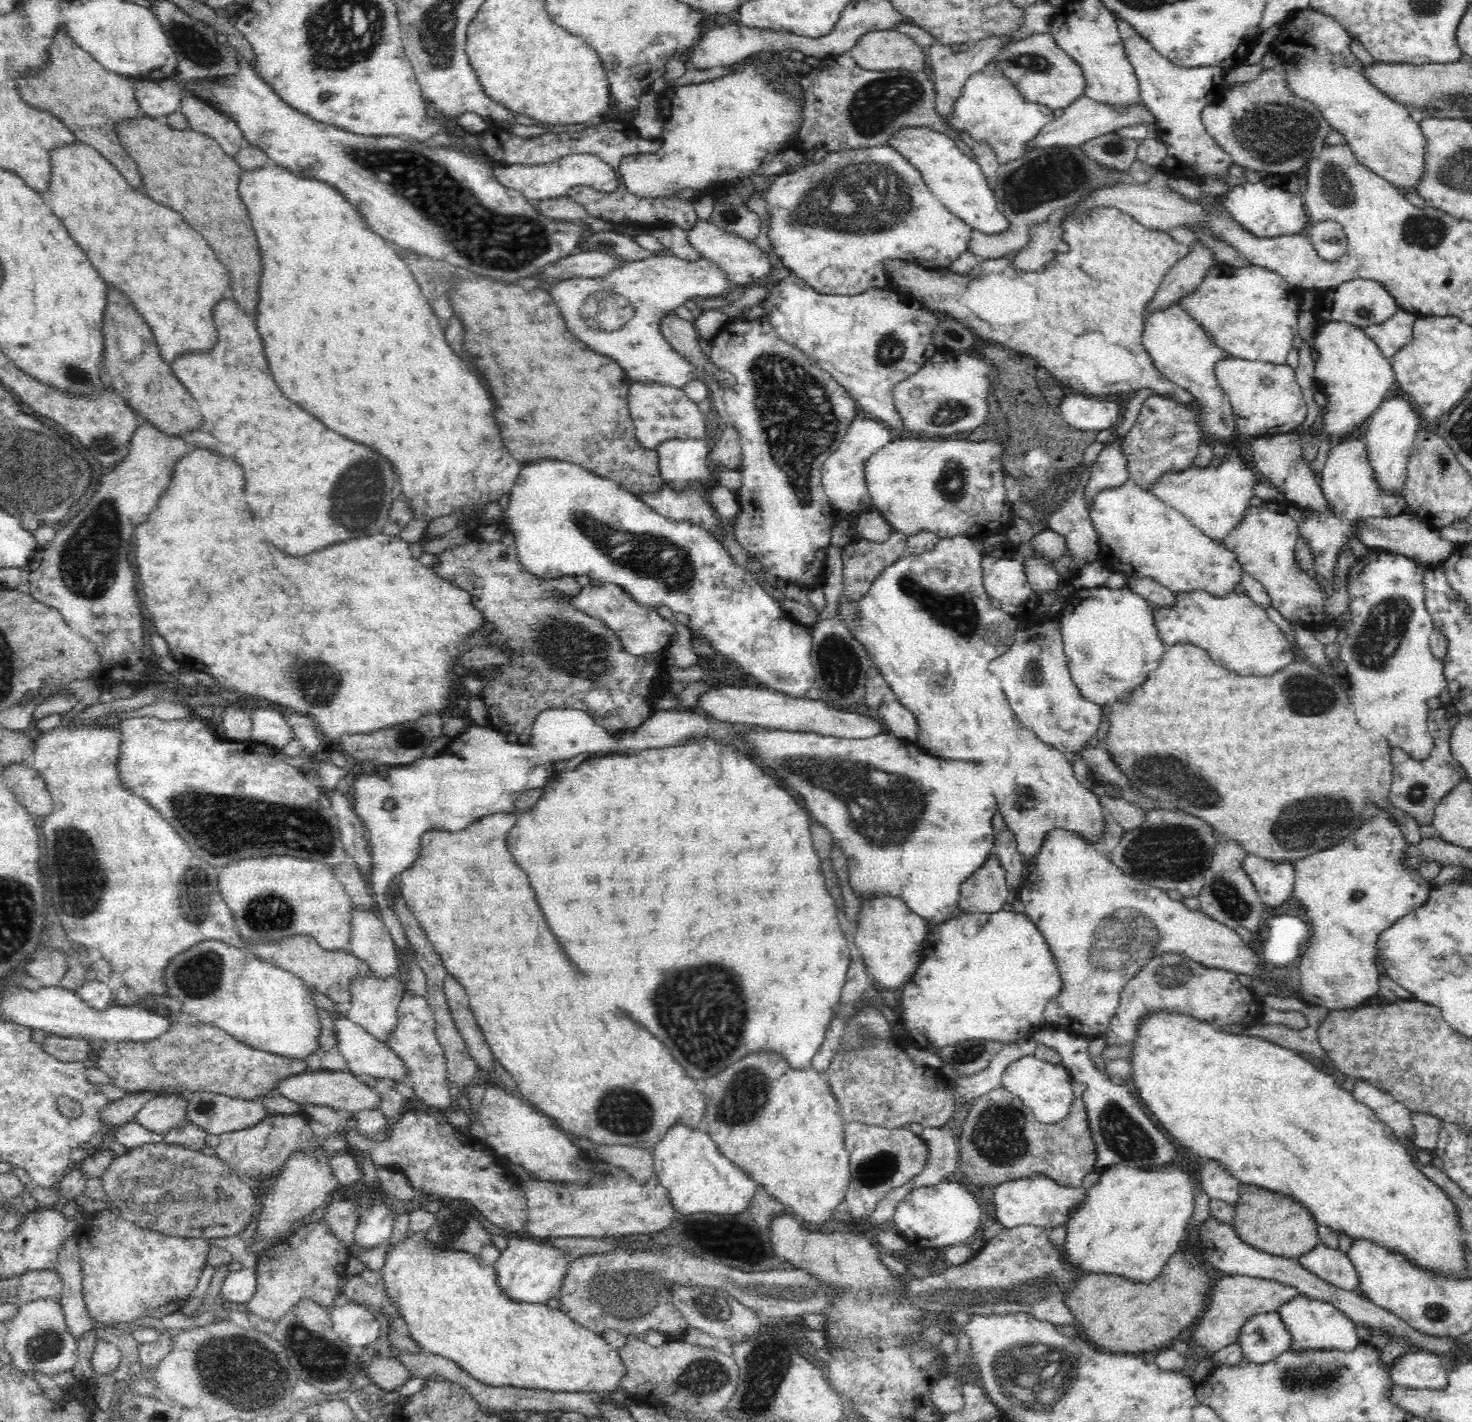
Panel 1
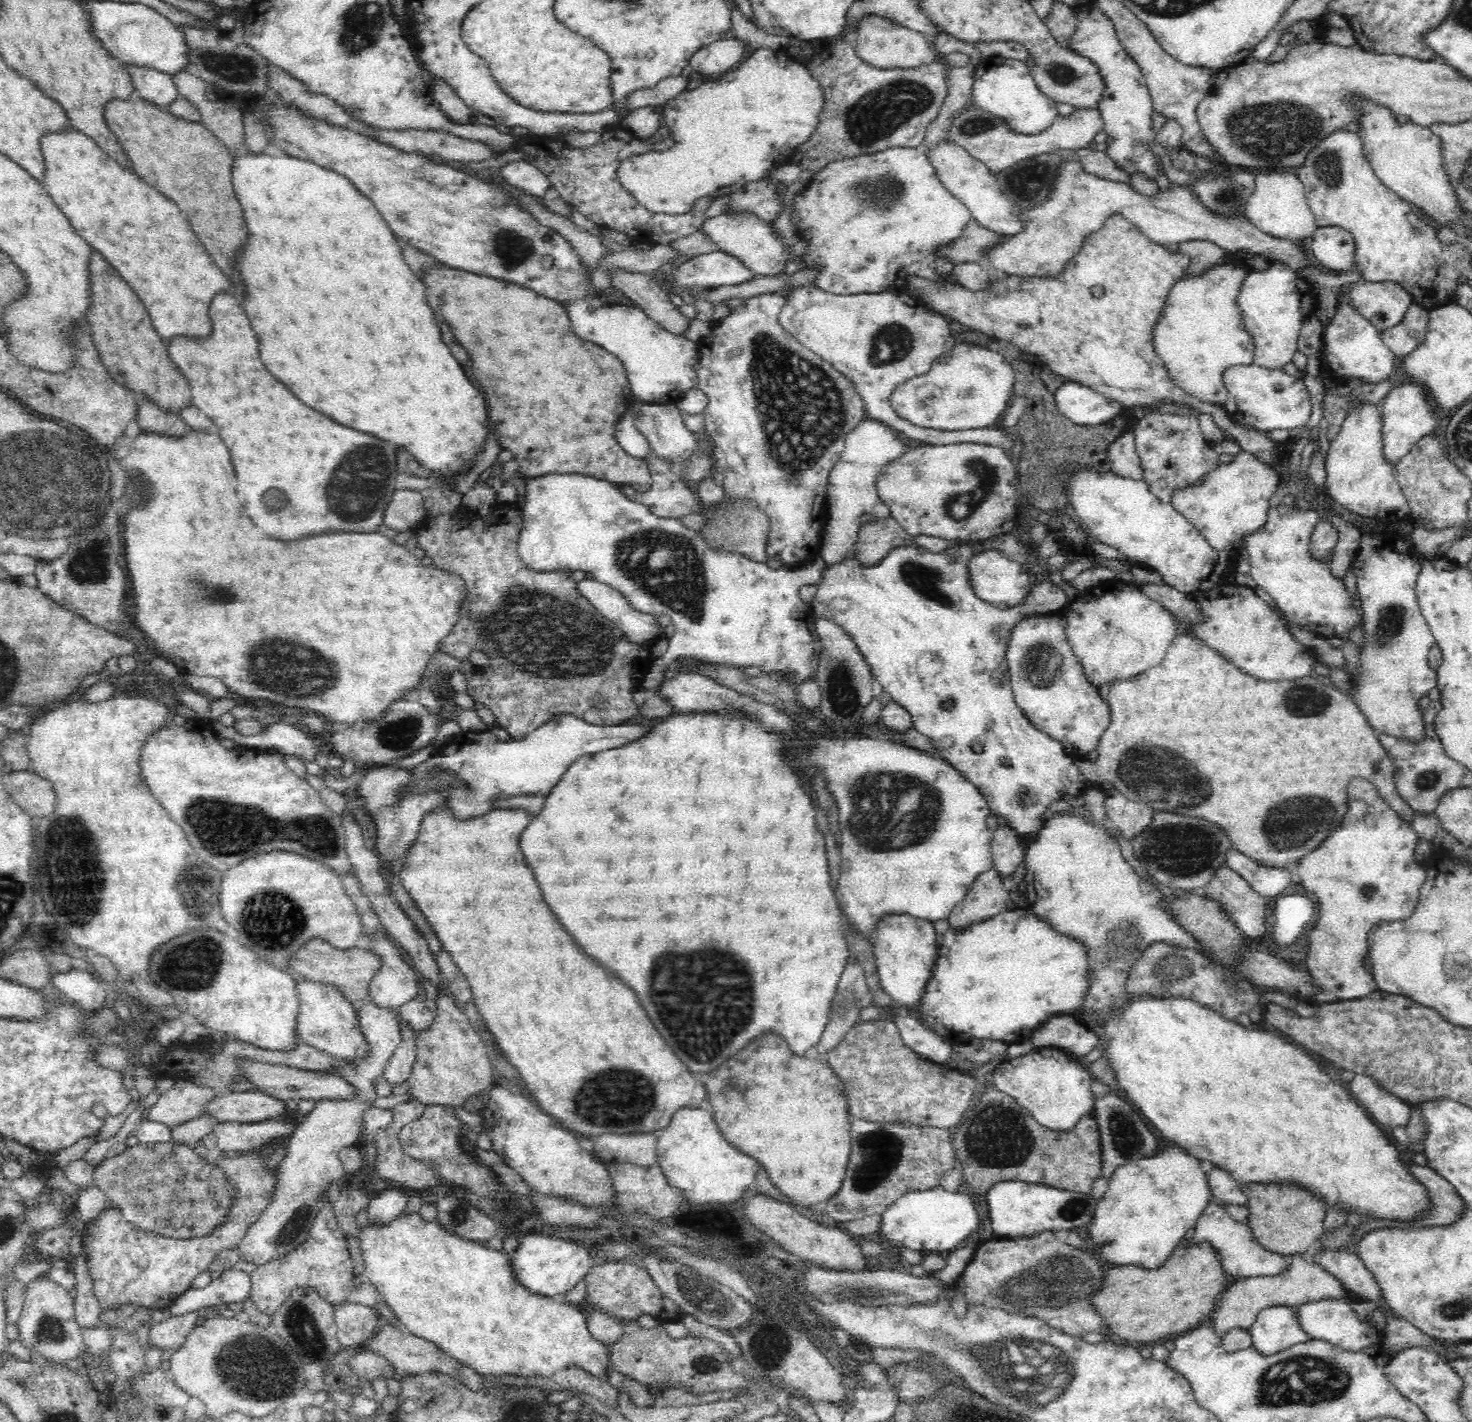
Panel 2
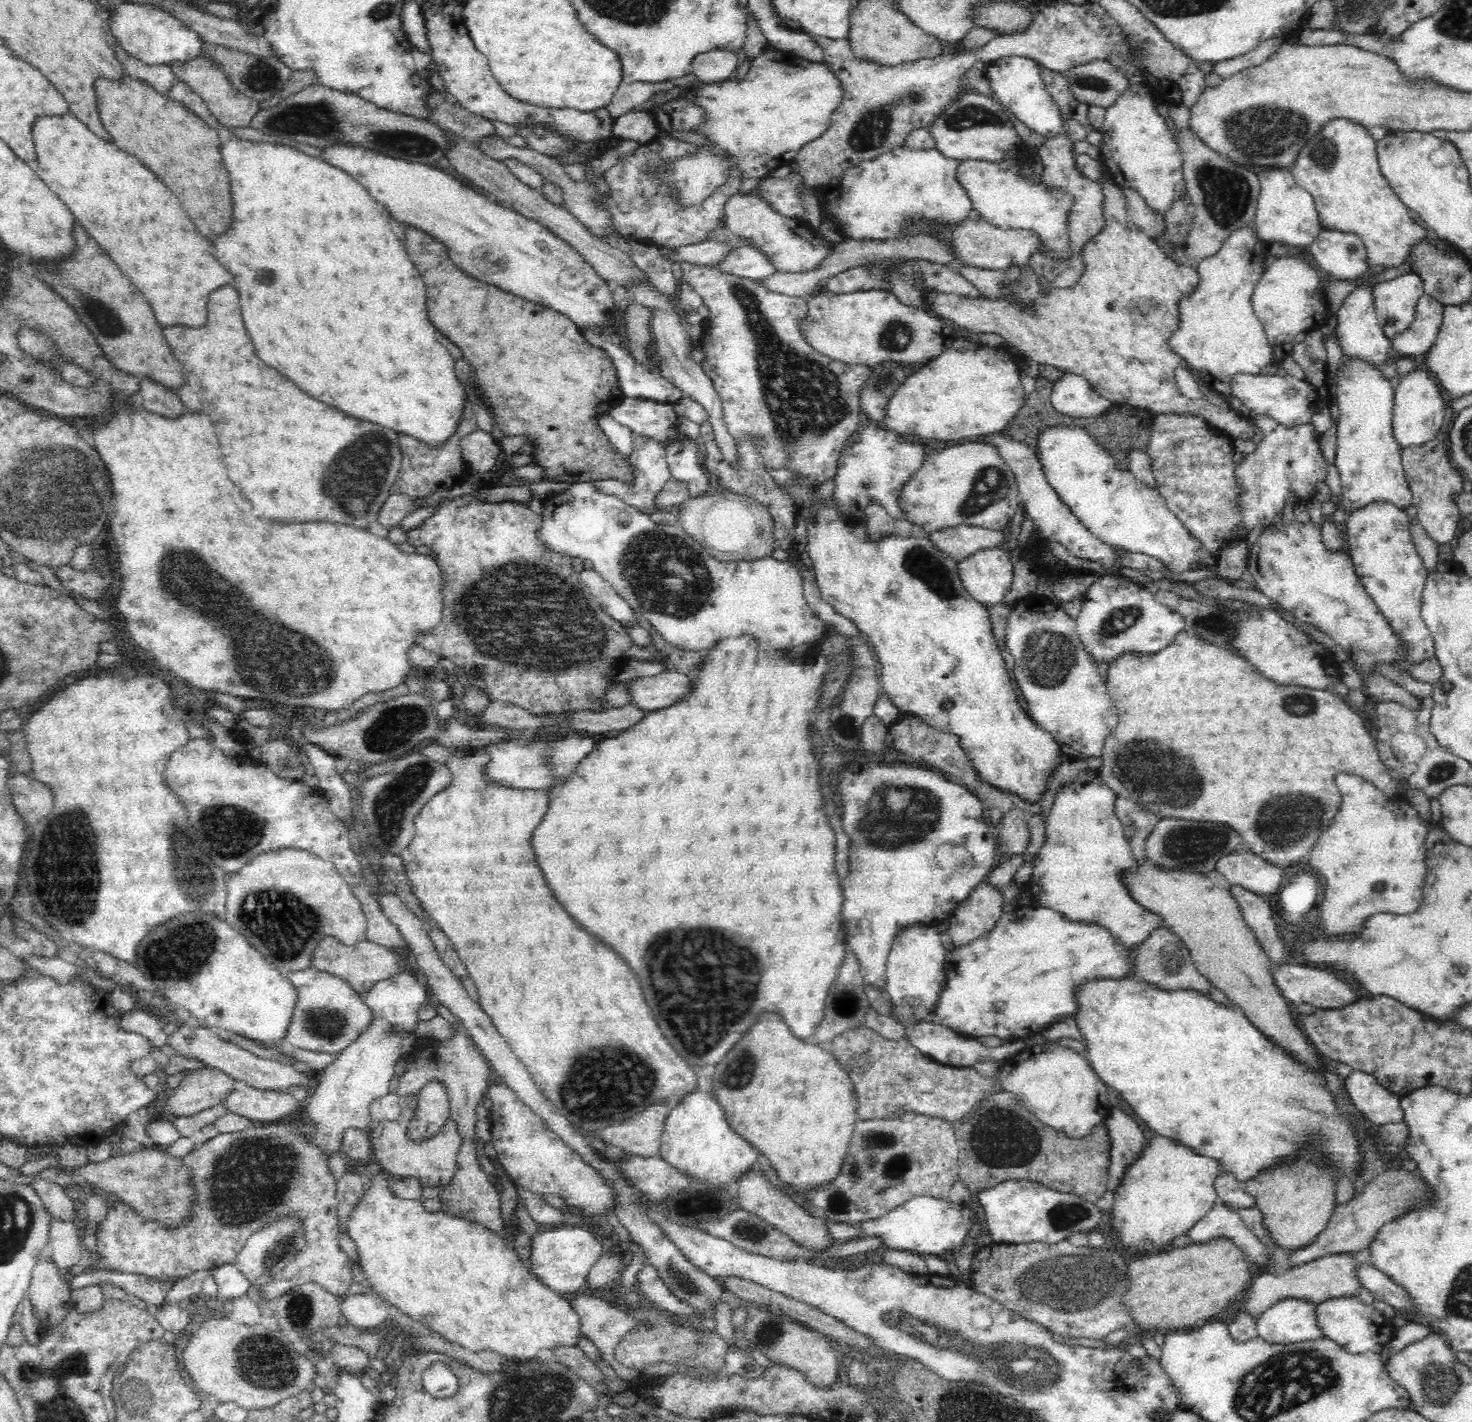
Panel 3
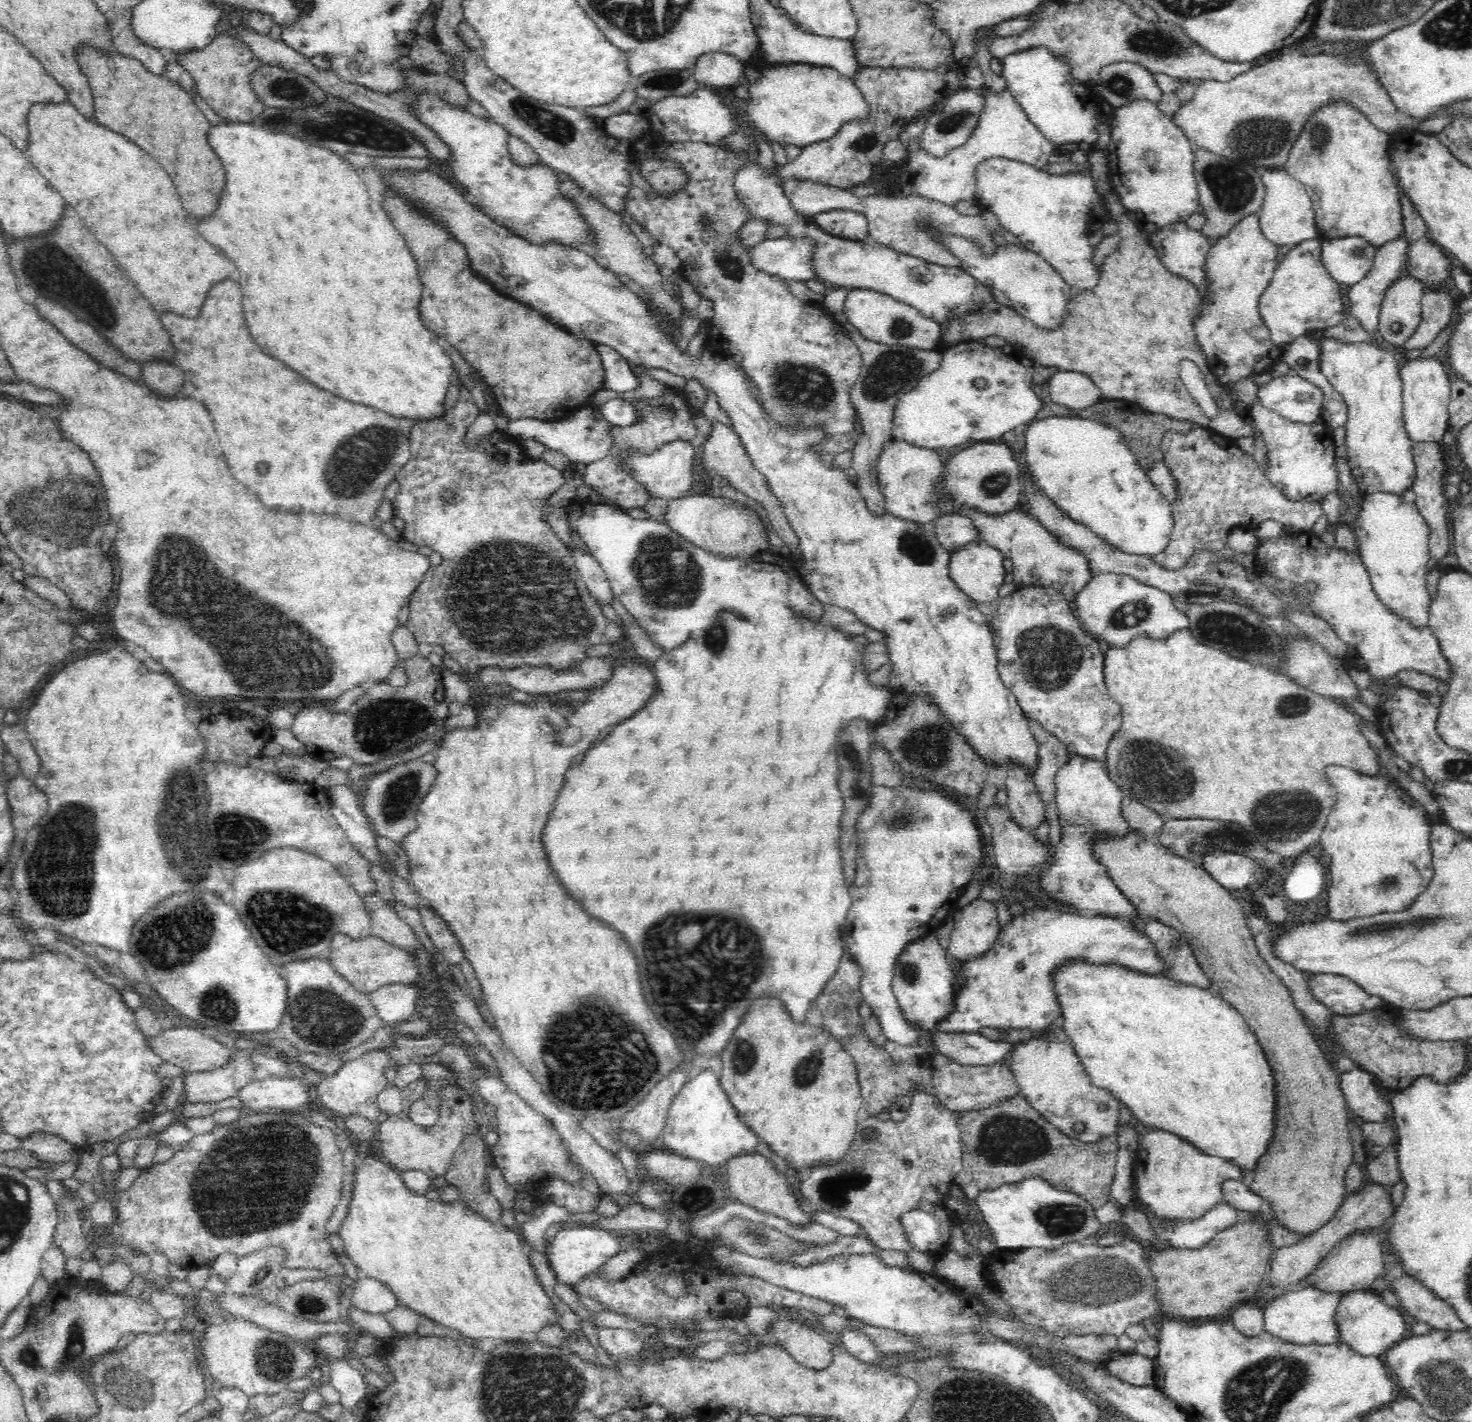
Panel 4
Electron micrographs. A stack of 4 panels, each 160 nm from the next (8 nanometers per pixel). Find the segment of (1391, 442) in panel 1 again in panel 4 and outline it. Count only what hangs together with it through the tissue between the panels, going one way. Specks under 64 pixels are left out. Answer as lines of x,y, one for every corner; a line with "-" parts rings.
1416,358
1401,364
1402,417
1404,429
1414,443
1434,443
1442,441
1449,426
1449,404
1451,386
1449,368
1437,358

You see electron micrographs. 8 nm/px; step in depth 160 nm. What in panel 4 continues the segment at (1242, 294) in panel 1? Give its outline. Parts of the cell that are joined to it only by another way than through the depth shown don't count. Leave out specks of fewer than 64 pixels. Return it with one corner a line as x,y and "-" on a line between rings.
1318,237
1293,246
1280,259
1268,289
1262,294
1258,310
1264,324
1270,331
1270,338
1276,345
1296,340
1299,336
1316,330
1338,326
1346,318
1347,308
1340,295
1339,283
1330,276
1322,263
1323,239

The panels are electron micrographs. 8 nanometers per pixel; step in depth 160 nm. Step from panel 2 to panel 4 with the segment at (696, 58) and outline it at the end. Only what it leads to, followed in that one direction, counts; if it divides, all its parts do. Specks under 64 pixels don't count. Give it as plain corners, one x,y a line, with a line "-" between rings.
716,52
699,56
692,71
694,78
706,86
730,86
740,83
744,68
739,58

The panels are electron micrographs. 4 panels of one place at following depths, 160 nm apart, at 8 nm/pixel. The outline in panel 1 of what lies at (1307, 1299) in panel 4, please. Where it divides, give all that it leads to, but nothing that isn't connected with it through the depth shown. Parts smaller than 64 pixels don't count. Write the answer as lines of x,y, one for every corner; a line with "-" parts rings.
1278,1311
1259,1313
1251,1317
1248,1323
1242,1326
1238,1336
1238,1343
1240,1343
1246,1359
1254,1363
1264,1364
1270,1362
1274,1357
1280,1356
1290,1348
1292,1335
1290,1335
1286,1325
1282,1323
1282,1318

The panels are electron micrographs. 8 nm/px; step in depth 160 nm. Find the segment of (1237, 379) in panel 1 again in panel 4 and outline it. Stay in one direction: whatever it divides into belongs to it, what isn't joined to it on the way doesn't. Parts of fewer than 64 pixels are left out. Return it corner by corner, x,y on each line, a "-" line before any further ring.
1287,374
1258,386
1258,402
1290,421
1310,424
1321,417
1324,393
1304,377

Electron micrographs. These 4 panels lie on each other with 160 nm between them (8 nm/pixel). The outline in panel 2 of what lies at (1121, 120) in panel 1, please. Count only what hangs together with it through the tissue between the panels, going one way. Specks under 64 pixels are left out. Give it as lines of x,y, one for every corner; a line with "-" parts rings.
970,102
952,119
946,139
965,148
976,160
986,164
990,172
996,174
1033,156
1058,150
1075,152
1086,148
1090,142
1094,142
1094,136
1102,132
1102,129
1103,120
1098,106
1078,108
1069,115
1060,115
1046,130
1029,135
1014,131
998,115
988,114
988,111
982,111
982,108

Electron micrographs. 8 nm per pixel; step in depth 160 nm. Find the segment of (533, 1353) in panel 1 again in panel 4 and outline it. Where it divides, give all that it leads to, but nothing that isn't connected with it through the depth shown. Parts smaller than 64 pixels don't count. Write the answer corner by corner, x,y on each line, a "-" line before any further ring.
374,1152
362,1155
362,1164
354,1169
354,1192
352,1192
352,1202
348,1208
348,1216
342,1224
342,1228
337,1234
342,1238
344,1243
344,1253
347,1254
350,1260
356,1265
361,1276
378,1279
388,1286
394,1295
397,1302
401,1305
416,1311
419,1315
424,1315
428,1319
432,1319
435,1324
440,1324
448,1329
457,1330
462,1335
470,1338
492,1338
498,1343
502,1342
520,1342
520,1338
525,1333
538,1334
546,1324
558,1324
558,1315
556,1315
550,1297
544,1292
542,1282
538,1280
530,1258
524,1254
522,1248
522,1240
520,1236
512,1230
507,1229
503,1224
497,1224
487,1220
481,1216
479,1212
471,1210
463,1200
457,1199
452,1203
443,1202
437,1195
431,1194
427,1196
419,1196
415,1194
408,1186
406,1186
400,1172
394,1169
386,1162
382,1162
379,1157
374,1157

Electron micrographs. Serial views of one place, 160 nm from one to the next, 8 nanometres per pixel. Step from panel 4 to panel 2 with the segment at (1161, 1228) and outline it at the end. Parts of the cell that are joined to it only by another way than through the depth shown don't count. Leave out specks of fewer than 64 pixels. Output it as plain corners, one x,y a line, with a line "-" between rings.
1217,1201
1211,1202
1204,1210
1194,1226
1194,1232
1196,1244
1208,1242
1219,1253
1222,1267
1232,1279
1275,1275
1284,1272
1289,1265
1280,1254
1263,1248
1256,1241
1250,1225
1236,1222
1224,1205

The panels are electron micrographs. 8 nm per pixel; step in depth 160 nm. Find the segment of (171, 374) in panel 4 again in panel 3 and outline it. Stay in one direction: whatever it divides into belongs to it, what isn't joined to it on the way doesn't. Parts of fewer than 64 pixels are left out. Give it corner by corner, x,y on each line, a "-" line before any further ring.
144,377
140,381
139,391
142,395
143,407
150,412
164,414
164,416
178,416
184,412
178,394
156,383
150,377

